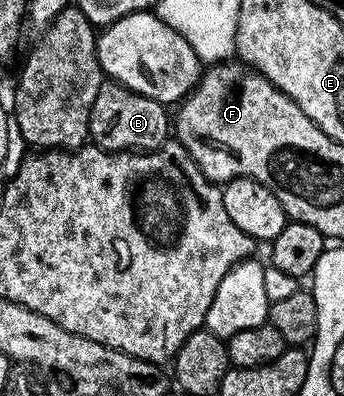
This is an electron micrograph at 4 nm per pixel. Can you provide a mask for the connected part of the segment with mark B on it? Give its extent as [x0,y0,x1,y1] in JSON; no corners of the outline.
[89,82,172,152]

